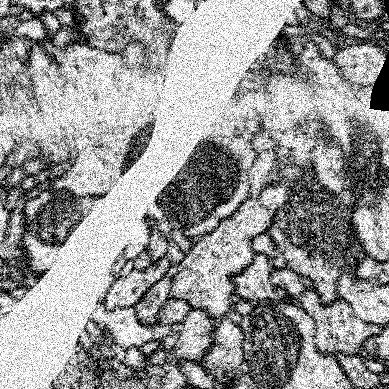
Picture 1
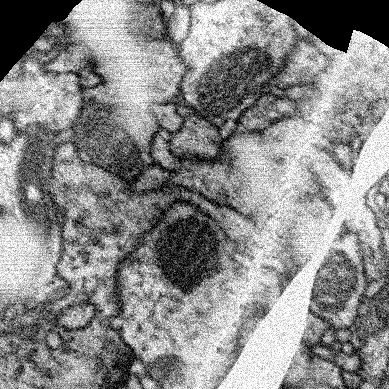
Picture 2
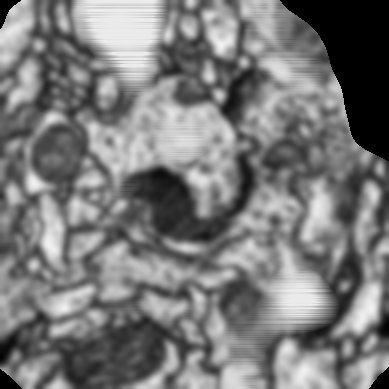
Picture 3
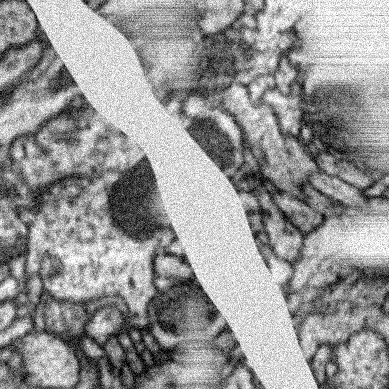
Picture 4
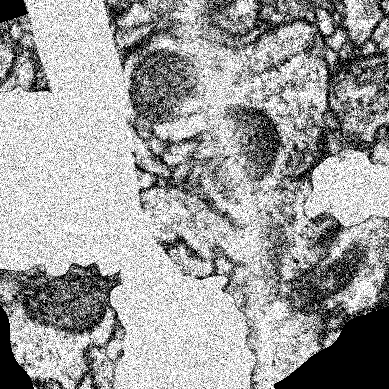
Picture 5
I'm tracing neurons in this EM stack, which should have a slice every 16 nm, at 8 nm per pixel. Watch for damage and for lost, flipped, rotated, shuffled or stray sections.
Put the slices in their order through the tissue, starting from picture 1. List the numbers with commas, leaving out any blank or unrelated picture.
1, 5, 4, 3, 2

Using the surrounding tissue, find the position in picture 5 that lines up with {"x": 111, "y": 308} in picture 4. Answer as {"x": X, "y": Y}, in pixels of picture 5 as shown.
{"x": 241, "y": 31}

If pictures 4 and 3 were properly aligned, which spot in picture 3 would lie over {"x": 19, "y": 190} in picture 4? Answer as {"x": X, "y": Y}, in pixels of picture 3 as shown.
{"x": 268, "y": 168}

